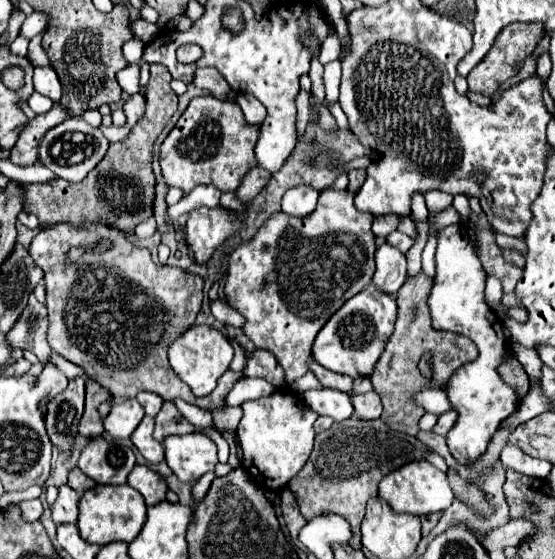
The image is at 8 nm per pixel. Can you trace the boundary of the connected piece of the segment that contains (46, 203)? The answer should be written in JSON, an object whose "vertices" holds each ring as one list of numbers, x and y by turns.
{"vertices":[[150,66,150,82,146,96,146,112,130,130,130,134,116,144,110,144,104,160,78,184,52,180,46,184,26,184,24,212,40,218,40,228,54,226,60,222,76,224,82,222,104,222,118,230,132,230,140,222,152,216,154,198,154,174,152,174,152,146,166,122,172,118,178,106,178,96,170,88,170,72,164,66]]}

